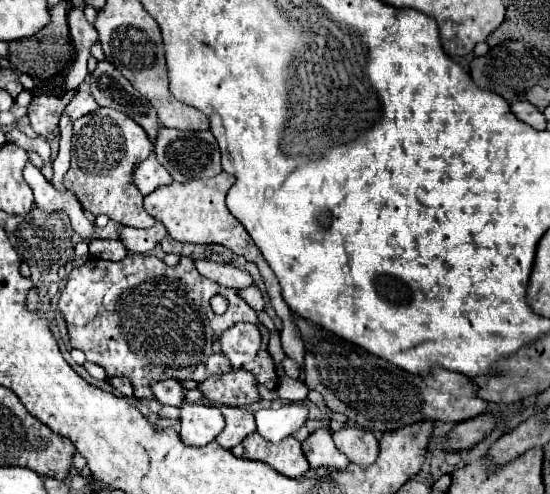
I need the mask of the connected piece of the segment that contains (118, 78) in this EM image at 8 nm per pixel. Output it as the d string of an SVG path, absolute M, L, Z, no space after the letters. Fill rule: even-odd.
M98 61L98 67L90 75L90 87L100 107L112 107L130 115L146 129L152 141L156 139L160 121L156 117L154 107L128 83L128 79L120 71L114 69L112 63Z

